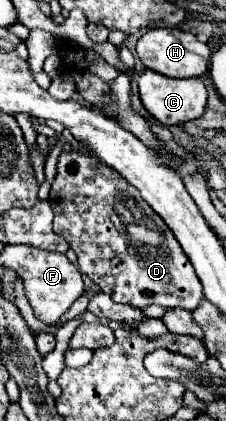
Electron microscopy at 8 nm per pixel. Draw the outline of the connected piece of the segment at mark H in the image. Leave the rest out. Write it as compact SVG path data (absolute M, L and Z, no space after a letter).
M150 28L146 34L140 36L136 52L146 68L170 78L202 76L208 70L210 60L210 48L204 42L200 42L194 34L182 32L178 28Z

